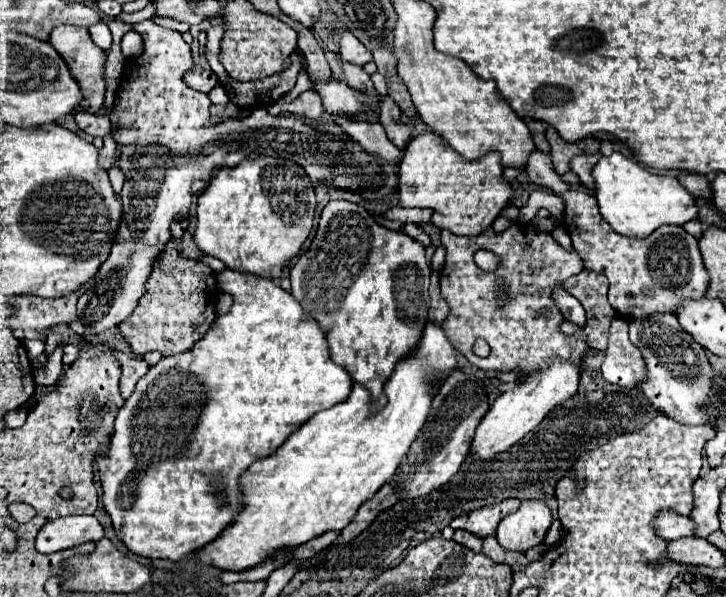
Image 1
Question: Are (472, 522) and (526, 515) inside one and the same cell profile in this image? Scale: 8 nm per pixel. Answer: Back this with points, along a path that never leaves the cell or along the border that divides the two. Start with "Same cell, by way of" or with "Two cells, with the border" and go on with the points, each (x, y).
Two cells, with the border (496, 535), (501, 520), (507, 514), (516, 512), (521, 505), (521, 501)

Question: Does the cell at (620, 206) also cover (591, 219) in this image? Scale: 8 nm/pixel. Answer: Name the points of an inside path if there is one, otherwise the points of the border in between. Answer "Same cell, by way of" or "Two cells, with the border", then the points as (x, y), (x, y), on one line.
Two cells, with the border (595, 196), (604, 222), (608, 222), (608, 225), (611, 225), (615, 232), (623, 236), (641, 239), (653, 234), (657, 228), (664, 225), (683, 227)

